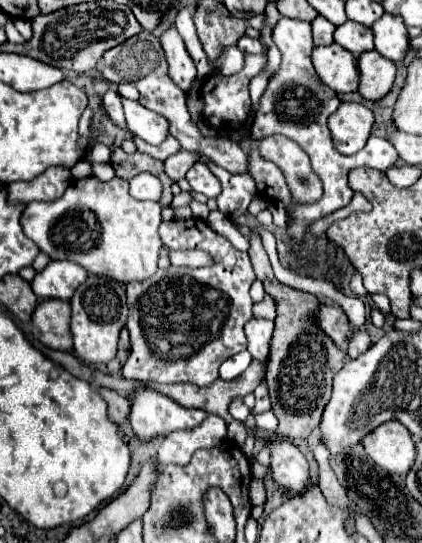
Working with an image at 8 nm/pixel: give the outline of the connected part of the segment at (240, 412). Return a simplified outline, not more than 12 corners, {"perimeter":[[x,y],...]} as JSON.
{"perimeter":[[241,398],[233,400],[231,416],[241,420],[249,416],[249,408]]}

